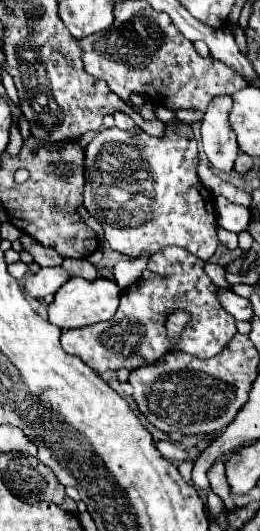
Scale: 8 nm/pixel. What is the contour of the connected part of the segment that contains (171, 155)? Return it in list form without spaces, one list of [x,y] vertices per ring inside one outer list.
[[[178,120],[170,122],[164,138],[152,138],[146,132],[128,134],[116,126],[100,130],[100,134],[86,146],[84,208],[102,224],[106,242],[112,250],[130,258],[138,258],[140,254],[152,256],[166,246],[180,246],[202,260],[208,260],[216,252],[220,240],[212,202],[214,196],[202,186],[196,174],[196,162],[198,150],[190,124]]]

